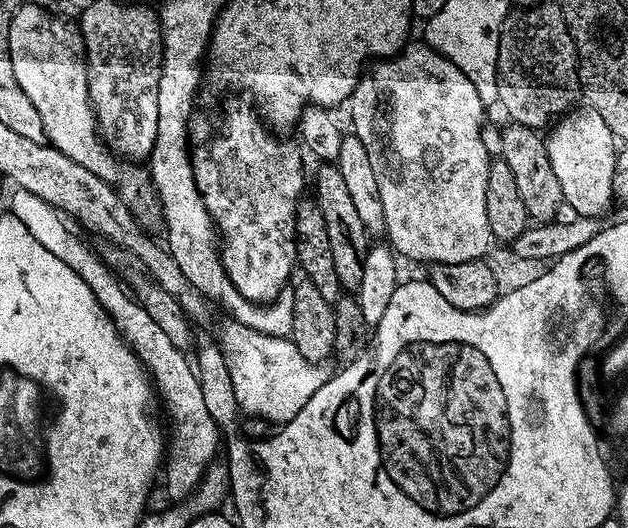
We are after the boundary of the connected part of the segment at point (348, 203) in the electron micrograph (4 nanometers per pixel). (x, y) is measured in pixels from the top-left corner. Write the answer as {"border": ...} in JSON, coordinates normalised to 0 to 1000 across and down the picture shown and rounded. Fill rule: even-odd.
{"border":[[[513,309],[506,313],[506,330],[500,335],[500,350],[506,356],[503,379],[510,392],[510,407],[519,417],[522,460],[529,466],[529,500],[535,506],[535,528],[541,528],[546,549],[567,551],[573,544],[573,528],[580,528],[580,491],[592,456],[586,447],[573,405],[554,371],[554,354],[548,354],[548,339],[541,331],[537,311]]]}

